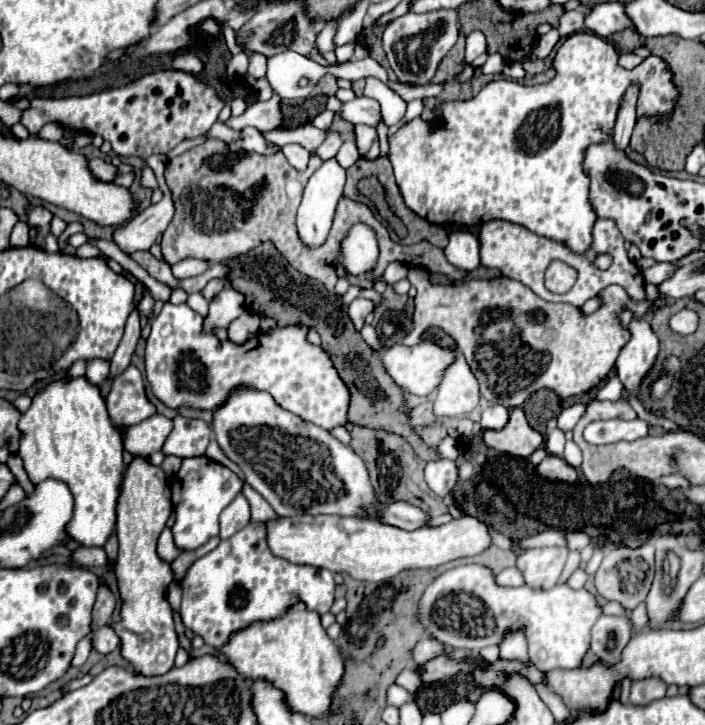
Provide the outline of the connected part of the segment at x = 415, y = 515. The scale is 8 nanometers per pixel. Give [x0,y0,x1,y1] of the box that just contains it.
[378,502,428,530]

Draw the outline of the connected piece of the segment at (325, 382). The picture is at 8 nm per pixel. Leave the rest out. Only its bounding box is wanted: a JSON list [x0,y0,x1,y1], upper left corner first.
[146,302,350,430]

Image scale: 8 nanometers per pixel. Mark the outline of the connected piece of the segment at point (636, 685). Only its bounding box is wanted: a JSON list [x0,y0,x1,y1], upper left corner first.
[630,676,668,704]

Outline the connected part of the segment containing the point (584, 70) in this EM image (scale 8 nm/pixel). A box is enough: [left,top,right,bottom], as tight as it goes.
[388,32,680,254]

